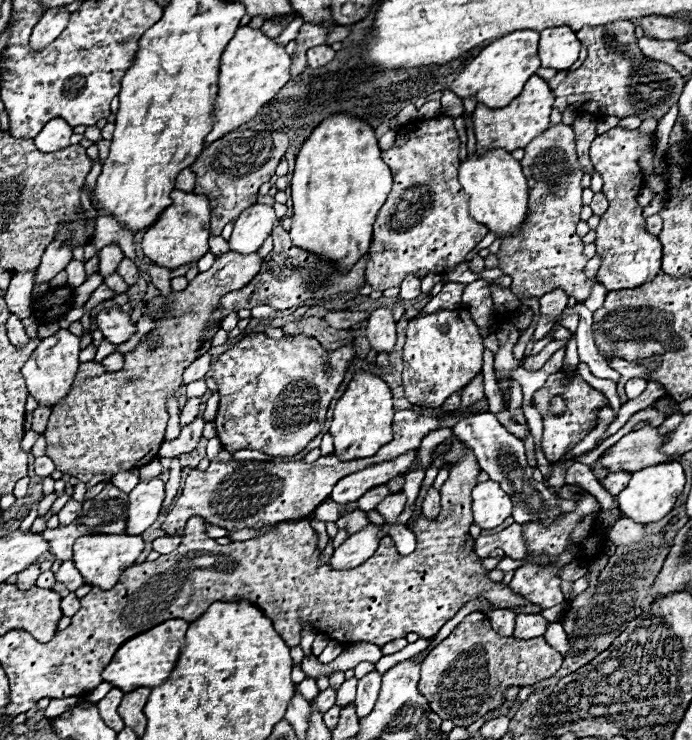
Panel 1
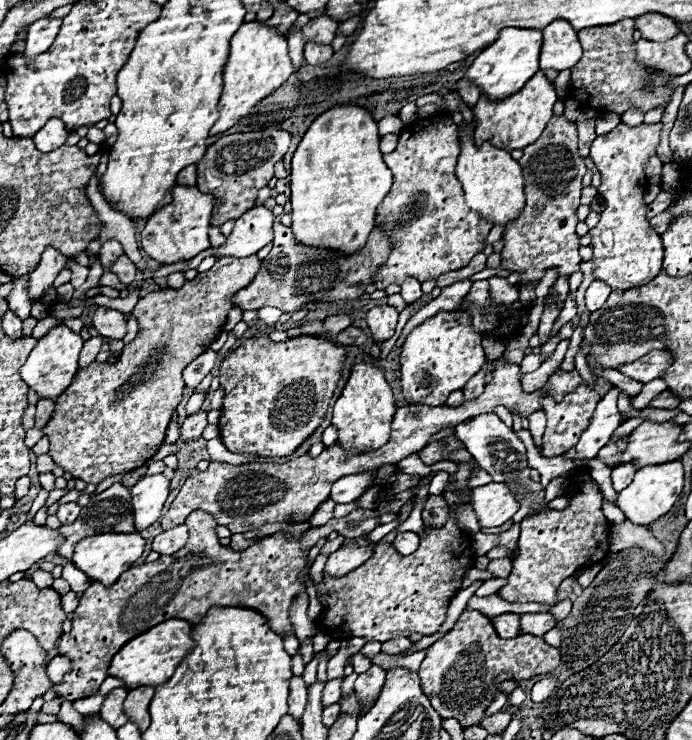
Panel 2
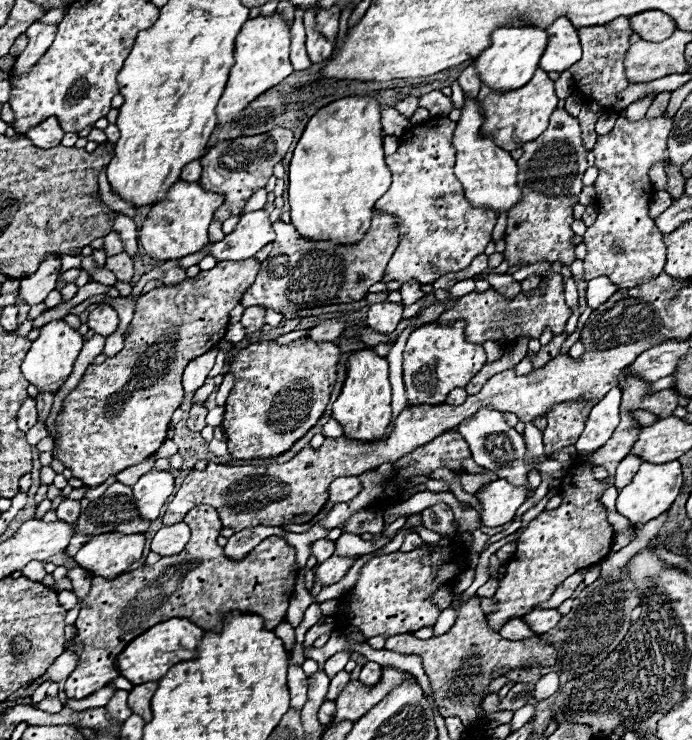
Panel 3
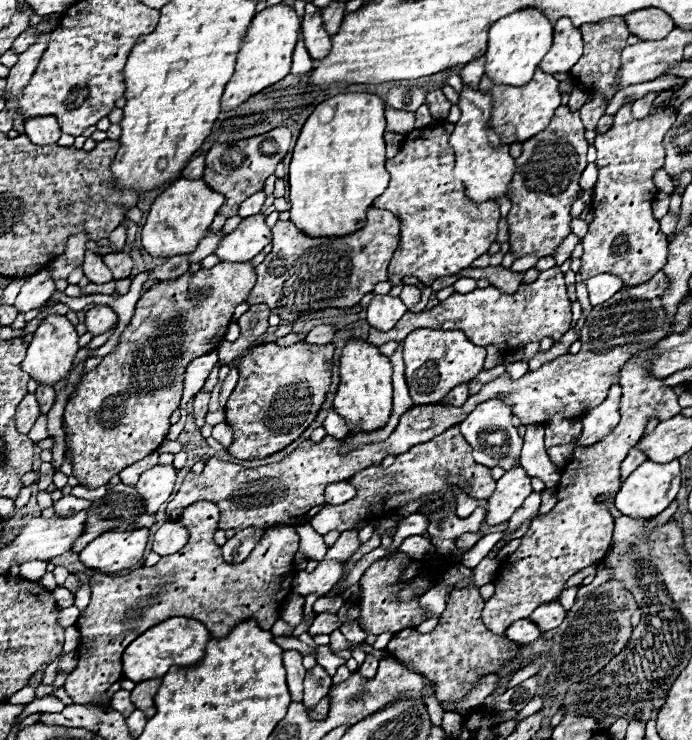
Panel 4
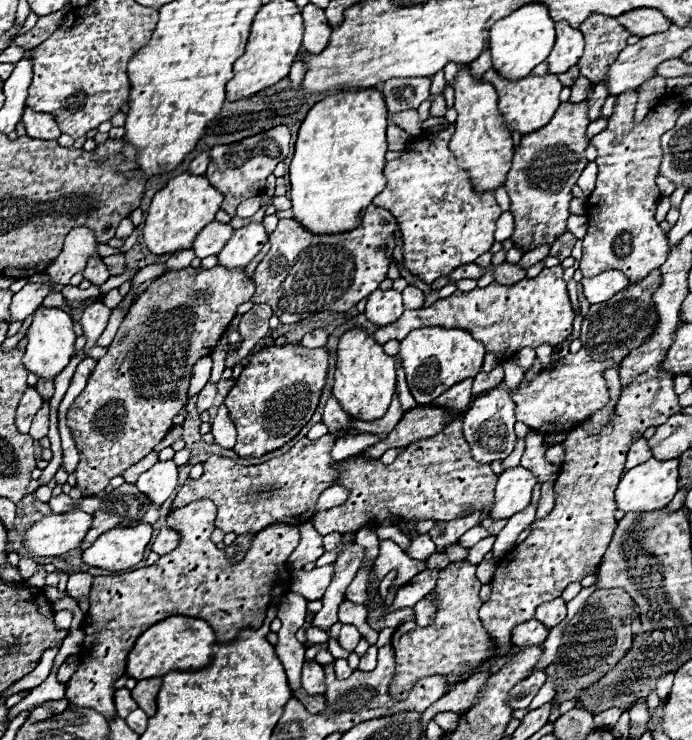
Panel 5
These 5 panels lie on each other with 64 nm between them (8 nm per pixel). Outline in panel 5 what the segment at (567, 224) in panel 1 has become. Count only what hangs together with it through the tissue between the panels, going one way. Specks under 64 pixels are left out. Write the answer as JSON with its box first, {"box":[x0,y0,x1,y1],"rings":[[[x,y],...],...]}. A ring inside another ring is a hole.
{"box":[506,100,588,252],"rings":[[[588,100],[578,104],[562,102],[554,118],[540,130],[524,134],[514,150],[512,168],[506,178],[506,190],[512,200],[514,234],[512,242],[518,250],[528,252],[542,244],[552,244],[566,232],[566,220],[570,216],[568,206],[572,200],[572,186],[578,182],[586,166],[586,126],[588,126]]]}

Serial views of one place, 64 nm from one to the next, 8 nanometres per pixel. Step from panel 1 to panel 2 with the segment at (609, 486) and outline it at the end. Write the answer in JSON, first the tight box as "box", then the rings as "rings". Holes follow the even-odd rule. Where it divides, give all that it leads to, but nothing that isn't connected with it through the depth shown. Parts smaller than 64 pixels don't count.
{"box":[612,462,636,492],"rings":[[[624,462],[624,464],[616,466],[616,468],[612,470],[612,484],[614,484],[614,490],[616,490],[616,492],[624,490],[624,486],[628,486],[628,482],[632,482],[634,474],[636,474],[636,466],[634,466],[632,462]]]}

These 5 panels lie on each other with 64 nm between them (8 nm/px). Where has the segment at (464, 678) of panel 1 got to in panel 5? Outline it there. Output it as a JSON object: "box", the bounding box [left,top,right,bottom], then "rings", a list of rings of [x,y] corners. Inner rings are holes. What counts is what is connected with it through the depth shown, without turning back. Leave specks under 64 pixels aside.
{"box":[388,560,492,700],"rings":[[[466,560],[452,562],[440,572],[436,588],[424,596],[426,600],[436,600],[438,604],[434,622],[426,628],[420,628],[414,622],[404,622],[396,628],[392,636],[392,646],[396,652],[396,672],[392,676],[392,686],[388,688],[394,700],[404,700],[418,678],[432,674],[448,676],[452,680],[452,690],[454,684],[460,682],[456,680],[456,676],[472,670],[488,654],[492,654],[492,640],[478,618],[478,610],[482,606],[482,600],[478,598],[480,586],[482,584],[476,578],[476,564],[470,564]]]}

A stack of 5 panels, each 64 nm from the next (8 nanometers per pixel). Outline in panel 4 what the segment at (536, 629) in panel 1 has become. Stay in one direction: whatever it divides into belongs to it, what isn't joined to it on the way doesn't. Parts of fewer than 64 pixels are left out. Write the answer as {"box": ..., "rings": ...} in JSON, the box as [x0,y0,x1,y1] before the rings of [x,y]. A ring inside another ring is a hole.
{"box":[530,600,566,632],"rings":[[[552,600],[544,606],[538,606],[530,618],[532,622],[536,622],[536,626],[540,626],[546,632],[546,630],[560,626],[560,622],[566,618],[566,610],[558,600]]]}

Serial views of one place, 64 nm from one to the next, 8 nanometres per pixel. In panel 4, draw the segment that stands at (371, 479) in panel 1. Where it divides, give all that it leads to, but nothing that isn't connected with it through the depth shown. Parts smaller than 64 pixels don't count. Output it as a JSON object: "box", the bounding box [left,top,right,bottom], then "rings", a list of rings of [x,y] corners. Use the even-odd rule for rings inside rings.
{"box":[324,480,356,506],"rings":[[[346,480],[328,484],[326,490],[324,490],[324,506],[344,504],[344,502],[348,502],[350,498],[354,498],[354,494],[356,494],[354,486],[350,486]]]}

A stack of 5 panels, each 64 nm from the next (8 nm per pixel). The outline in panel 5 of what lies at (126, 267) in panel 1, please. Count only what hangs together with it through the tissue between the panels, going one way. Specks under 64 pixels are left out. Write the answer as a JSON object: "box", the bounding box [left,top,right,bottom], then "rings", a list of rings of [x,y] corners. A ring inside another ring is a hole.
{"box":[104,254,126,274],"rings":[[[114,254],[114,256],[106,256],[104,264],[108,266],[110,274],[120,274],[126,268],[126,258],[124,254]]]}

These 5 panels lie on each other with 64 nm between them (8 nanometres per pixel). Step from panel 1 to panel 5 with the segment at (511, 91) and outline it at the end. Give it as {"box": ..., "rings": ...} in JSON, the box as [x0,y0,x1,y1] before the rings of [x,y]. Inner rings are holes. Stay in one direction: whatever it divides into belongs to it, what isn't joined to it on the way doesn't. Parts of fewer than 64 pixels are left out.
{"box":[490,2,554,78],"rings":[[[534,2],[514,10],[508,18],[496,22],[490,30],[490,52],[492,52],[492,66],[504,78],[524,78],[528,76],[540,62],[548,58],[554,46],[554,20],[550,18],[548,6]]]}

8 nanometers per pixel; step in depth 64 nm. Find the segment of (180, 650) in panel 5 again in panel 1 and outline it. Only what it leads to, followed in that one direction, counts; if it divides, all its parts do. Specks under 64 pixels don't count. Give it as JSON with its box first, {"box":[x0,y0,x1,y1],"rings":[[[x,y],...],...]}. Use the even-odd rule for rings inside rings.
{"box":[104,620,190,692],"rings":[[[168,620],[168,622],[162,622],[160,626],[150,628],[148,632],[136,638],[130,638],[128,642],[124,642],[124,646],[120,646],[112,662],[104,668],[104,680],[112,682],[116,688],[124,692],[132,692],[140,686],[154,688],[154,686],[164,684],[178,662],[180,648],[184,646],[184,634],[188,626],[190,624],[184,620]]]}

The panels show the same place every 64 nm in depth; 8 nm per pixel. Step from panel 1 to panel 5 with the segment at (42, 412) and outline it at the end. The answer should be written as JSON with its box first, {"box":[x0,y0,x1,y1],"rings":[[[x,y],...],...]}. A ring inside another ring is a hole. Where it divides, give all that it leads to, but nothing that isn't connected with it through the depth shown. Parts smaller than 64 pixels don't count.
{"box":[36,378,54,400],"rings":[[[38,378],[36,390],[42,394],[44,400],[50,400],[54,394],[54,380],[52,378]]]}

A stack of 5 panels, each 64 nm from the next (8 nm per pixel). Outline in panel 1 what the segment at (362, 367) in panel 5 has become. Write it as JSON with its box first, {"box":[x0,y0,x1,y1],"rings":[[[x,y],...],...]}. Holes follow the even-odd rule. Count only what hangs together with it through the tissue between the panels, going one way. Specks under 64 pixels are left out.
{"box":[330,372,392,458],"rings":[[[356,372],[342,398],[336,402],[330,432],[334,436],[334,450],[340,458],[364,458],[392,440],[392,392],[388,384],[370,372]]]}

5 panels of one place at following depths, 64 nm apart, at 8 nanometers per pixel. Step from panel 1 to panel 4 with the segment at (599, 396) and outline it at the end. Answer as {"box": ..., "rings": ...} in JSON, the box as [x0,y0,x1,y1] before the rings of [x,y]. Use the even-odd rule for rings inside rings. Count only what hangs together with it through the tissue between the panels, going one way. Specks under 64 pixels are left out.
{"box":[546,414,582,448],"rings":[[[556,414],[552,422],[546,424],[546,448],[558,446],[558,444],[568,444],[582,432],[580,420],[578,418],[564,418],[562,414]]]}

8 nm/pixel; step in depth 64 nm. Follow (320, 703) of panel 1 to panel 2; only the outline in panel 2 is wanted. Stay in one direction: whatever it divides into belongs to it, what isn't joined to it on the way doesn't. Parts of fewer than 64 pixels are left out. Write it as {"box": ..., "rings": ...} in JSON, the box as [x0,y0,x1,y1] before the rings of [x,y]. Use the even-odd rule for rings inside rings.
{"box":[322,678,344,706],"rings":[[[344,678],[338,680],[328,680],[326,688],[324,688],[324,696],[322,696],[322,706],[330,706],[332,702],[338,702],[342,696],[342,682]]]}

